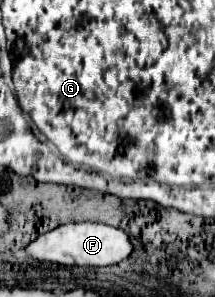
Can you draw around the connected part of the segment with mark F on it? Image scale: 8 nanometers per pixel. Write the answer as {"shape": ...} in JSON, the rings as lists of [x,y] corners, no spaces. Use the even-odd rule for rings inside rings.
{"shape":[[[69,222],[63,226],[53,228],[51,232],[41,234],[37,240],[25,246],[25,254],[39,262],[53,262],[63,266],[109,266],[119,264],[131,254],[131,242],[127,234],[119,228],[107,224],[93,224],[93,222]]]}

